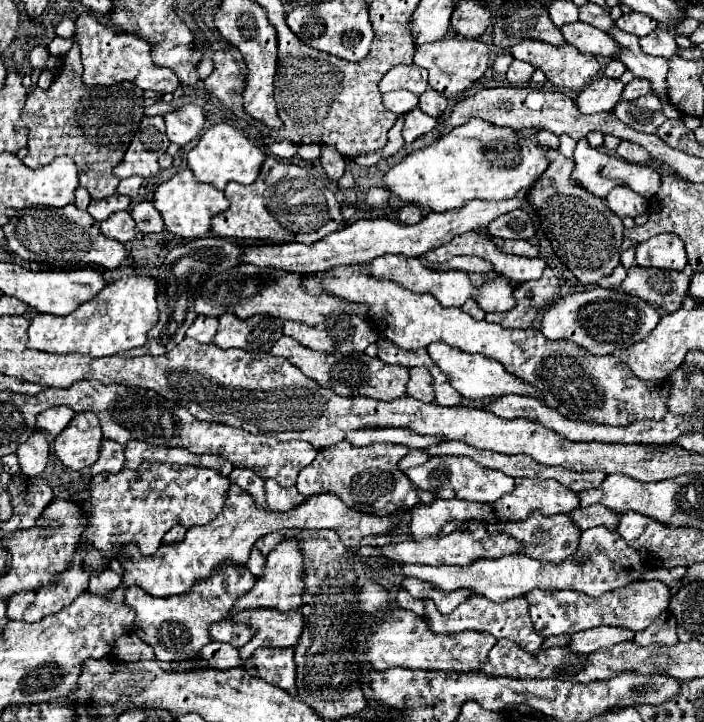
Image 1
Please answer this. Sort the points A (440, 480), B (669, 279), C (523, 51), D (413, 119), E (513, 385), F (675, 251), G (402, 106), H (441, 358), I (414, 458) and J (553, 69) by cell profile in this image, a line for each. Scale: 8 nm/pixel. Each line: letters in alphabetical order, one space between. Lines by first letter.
A
B
C J
D
E H
F
G
I

